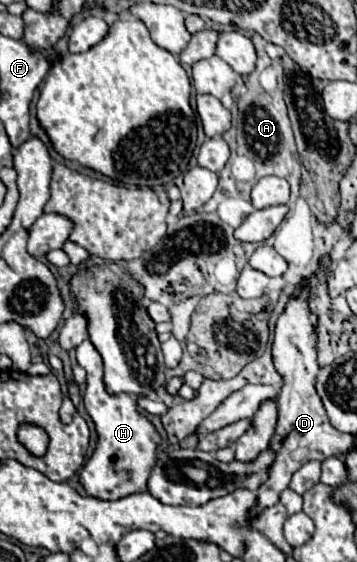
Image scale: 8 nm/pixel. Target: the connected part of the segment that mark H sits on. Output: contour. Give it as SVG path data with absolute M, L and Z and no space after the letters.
M83 340L75 350L79 366L87 370L87 392L83 396L85 408L93 418L99 434L97 448L81 470L81 484L89 496L101 500L119 500L129 494L145 492L151 466L157 458L159 434L153 424L137 412L135 398L131 398L129 394L107 394L103 386L103 362L95 346L89 340Z

